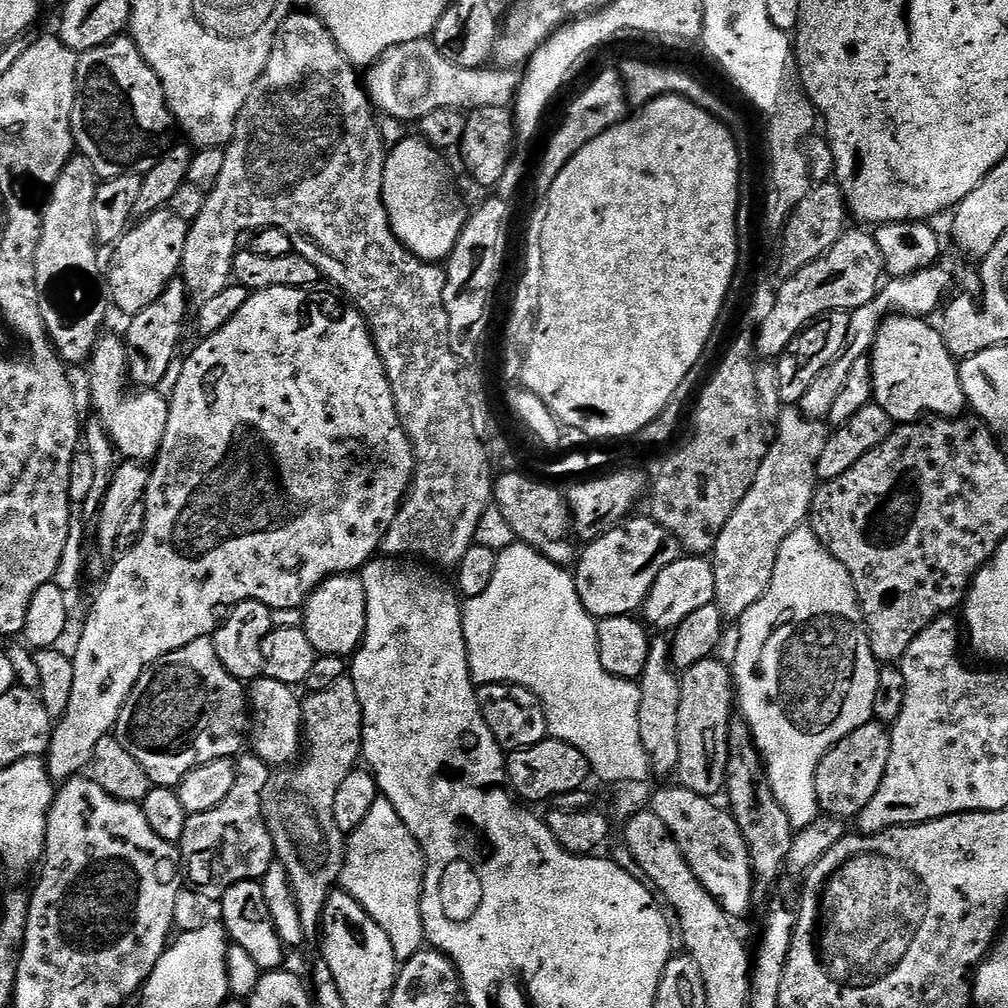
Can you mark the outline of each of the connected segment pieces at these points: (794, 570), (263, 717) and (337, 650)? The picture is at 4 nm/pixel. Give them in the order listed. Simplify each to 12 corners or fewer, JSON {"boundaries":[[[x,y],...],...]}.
{"boundaries":[[[808,526],[740,616],[738,712],[793,829],[873,719],[851,574]],[[260,677],[248,686],[250,748],[269,766],[303,741],[295,689]],[[359,575],[332,576],[304,603],[317,654],[351,657],[366,634]]]}

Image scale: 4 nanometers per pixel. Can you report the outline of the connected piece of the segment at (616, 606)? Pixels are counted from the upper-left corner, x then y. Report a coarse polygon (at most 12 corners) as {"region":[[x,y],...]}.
{"region":[[625,519],[587,541],[578,598],[597,621],[639,613],[680,541]]}

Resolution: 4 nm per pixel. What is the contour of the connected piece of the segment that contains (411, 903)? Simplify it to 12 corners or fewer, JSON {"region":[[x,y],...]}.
{"region":[[389,800],[347,837],[339,887],[397,961],[425,947],[424,855]]}

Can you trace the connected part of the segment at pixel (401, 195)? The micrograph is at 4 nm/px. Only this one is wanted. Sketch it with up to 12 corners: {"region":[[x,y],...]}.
{"region":[[423,138],[384,157],[394,234],[419,260],[447,261],[464,200]]}

